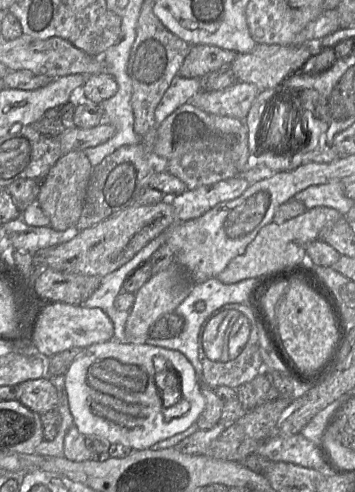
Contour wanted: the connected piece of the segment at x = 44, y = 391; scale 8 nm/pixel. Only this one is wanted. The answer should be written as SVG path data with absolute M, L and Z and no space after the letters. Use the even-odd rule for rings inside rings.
M41 377L21 383L20 402L28 409L43 414L58 407L59 395L50 380Z

